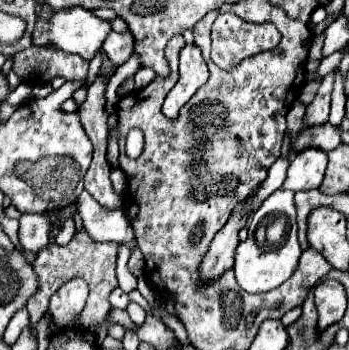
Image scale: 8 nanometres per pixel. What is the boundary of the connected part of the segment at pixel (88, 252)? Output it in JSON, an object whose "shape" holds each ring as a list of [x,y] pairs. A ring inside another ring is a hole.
{"shape":[[[80,231],[74,235],[74,239],[66,247],[52,243],[46,249],[42,249],[34,261],[34,269],[38,275],[38,293],[32,297],[32,301],[28,301],[26,306],[30,326],[35,327],[42,315],[48,311],[50,297],[64,283],[68,283],[74,277],[82,277],[90,285],[90,297],[98,295],[98,311],[84,311],[84,325],[88,325],[88,327],[102,325],[110,311],[108,295],[118,285],[116,283],[116,247],[118,247],[118,243],[96,243],[96,241],[92,241],[92,237],[88,237],[84,231]]]}

